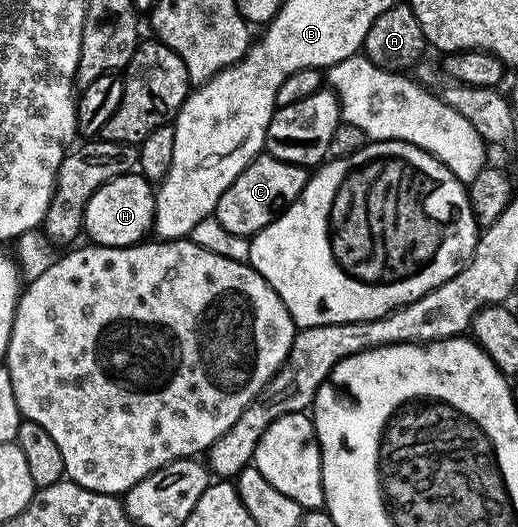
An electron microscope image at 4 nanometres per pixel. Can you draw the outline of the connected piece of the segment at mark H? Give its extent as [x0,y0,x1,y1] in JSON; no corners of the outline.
[83,171,156,248]

